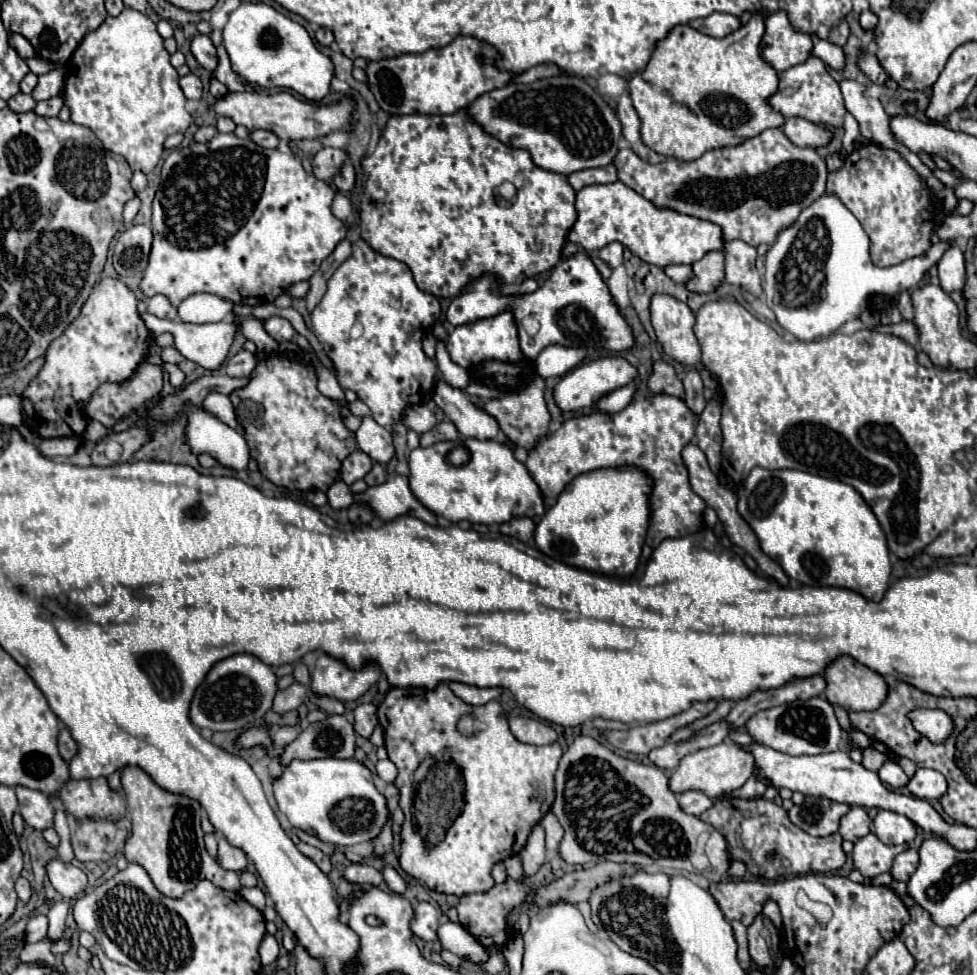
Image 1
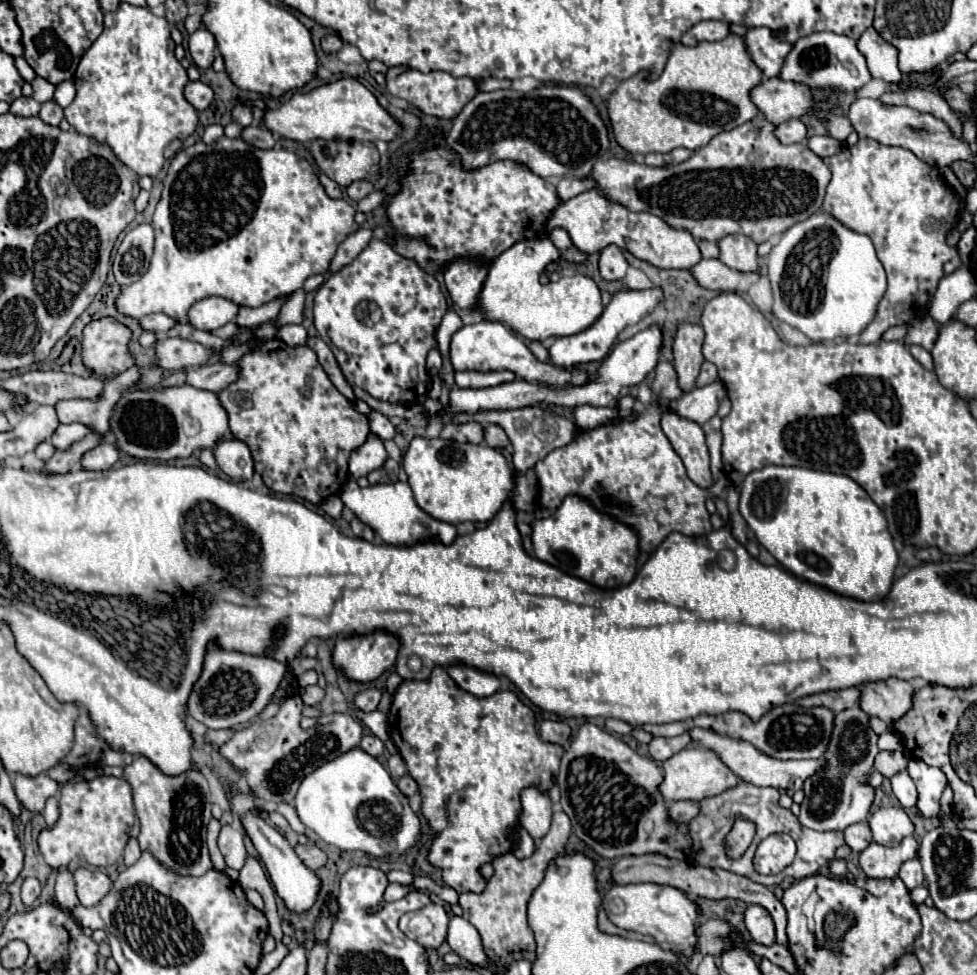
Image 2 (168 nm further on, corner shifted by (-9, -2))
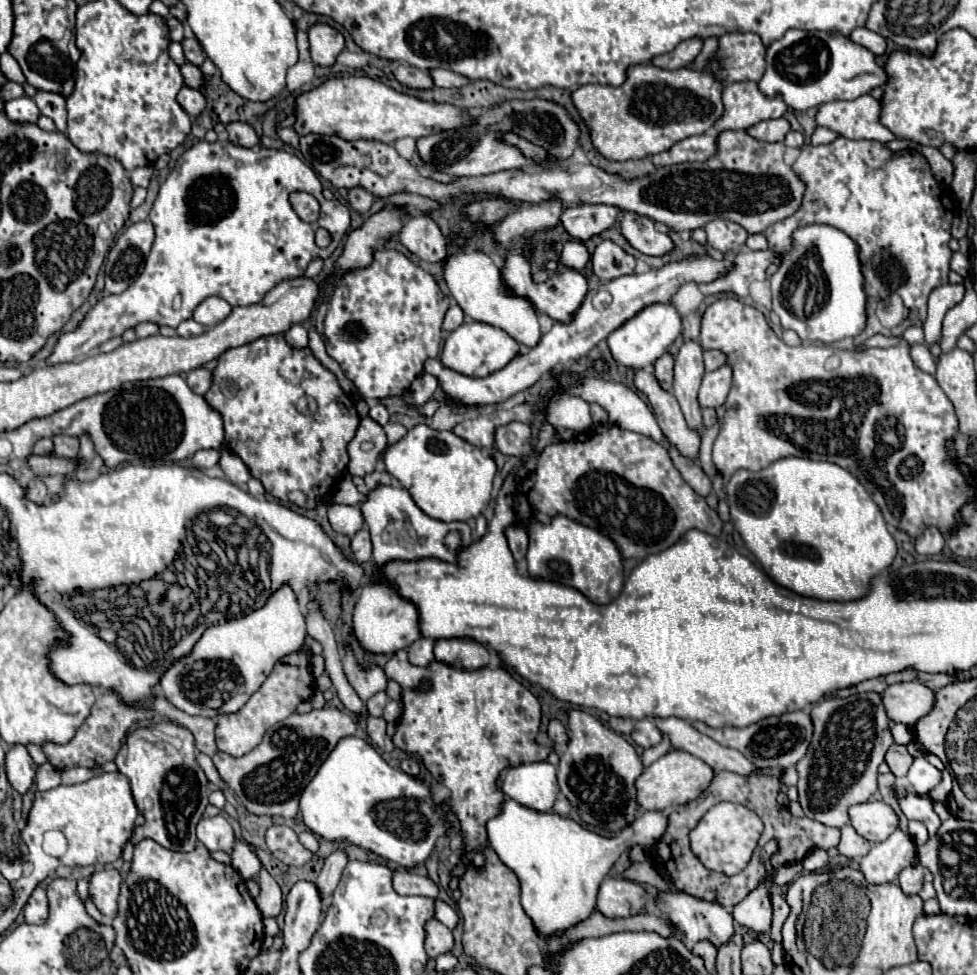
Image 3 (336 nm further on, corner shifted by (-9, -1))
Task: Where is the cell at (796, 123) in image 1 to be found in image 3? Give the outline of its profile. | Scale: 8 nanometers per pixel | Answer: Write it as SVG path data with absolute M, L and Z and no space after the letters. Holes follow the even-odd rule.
M774 118L774 120L758 122L758 124L750 126L746 132L748 132L752 138L762 140L762 142L782 142L788 130L790 130L788 120L784 120L784 118Z

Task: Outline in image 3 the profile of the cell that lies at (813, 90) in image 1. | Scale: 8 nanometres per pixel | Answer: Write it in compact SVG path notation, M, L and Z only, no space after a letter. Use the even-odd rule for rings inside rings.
M734 82L722 90L724 114L714 122L714 130L746 130L762 120L780 118L786 112L784 100L766 98L756 82Z

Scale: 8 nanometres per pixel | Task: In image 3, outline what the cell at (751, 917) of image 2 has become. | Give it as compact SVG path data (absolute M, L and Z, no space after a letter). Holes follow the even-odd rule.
M772 864L766 866L764 880L732 910L732 918L756 932L768 932L772 922L772 904L770 904L770 890L774 886L774 868Z

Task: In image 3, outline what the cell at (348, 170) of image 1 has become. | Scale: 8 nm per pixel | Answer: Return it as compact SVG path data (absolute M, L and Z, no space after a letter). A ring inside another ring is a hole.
M352 188L352 190L348 190L348 202L356 212L364 214L364 212L370 210L374 196L370 192L366 192L364 188Z

